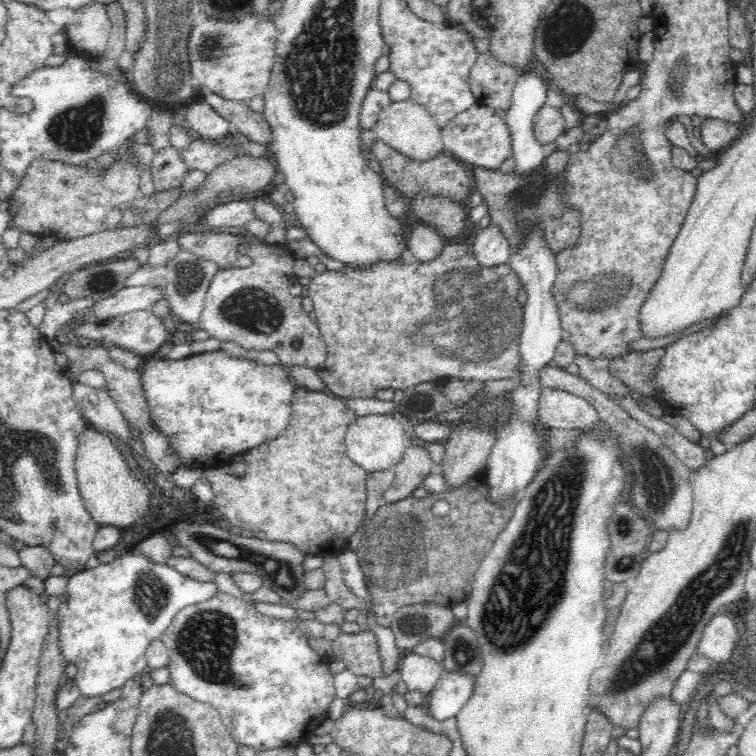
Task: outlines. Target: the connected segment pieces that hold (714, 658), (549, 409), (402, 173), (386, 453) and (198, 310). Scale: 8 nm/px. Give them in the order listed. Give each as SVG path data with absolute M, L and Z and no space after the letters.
M734 613L715 615L699 641L697 654L706 656L716 669L731 660L734 649L741 642L734 619Z
M552 387L542 388L537 407L539 419L545 428L580 430L600 421L592 402Z
M378 139L374 142L372 152L382 167L381 174L384 175L388 185L394 187L406 200L412 199L414 194L425 190L426 194L444 197L454 203L467 203L471 192L474 191L475 181L471 177L469 167L446 152L428 162L410 161Z
M390 414L360 416L350 424L345 434L348 458L366 472L388 470L398 464L412 441L407 438L403 425Z
M180 252L164 266L158 267L146 263L128 276L127 287L160 287L164 289L163 298L168 301L170 314L186 324L194 325L198 329L199 315L202 314L205 294L213 279L220 272L220 268L211 260L196 258L191 252Z

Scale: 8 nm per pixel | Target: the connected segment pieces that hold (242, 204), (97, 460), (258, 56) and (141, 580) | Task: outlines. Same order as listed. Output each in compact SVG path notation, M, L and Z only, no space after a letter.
M234 199L210 208L203 219L204 223L211 229L230 228L230 226L244 227L244 225L255 220L255 214L252 214L250 200L238 201Z
M89 427L78 437L75 471L86 510L99 525L130 526L132 522L149 514L150 490L146 487L146 480L132 477L124 456L116 449L106 432Z
M250 13L234 22L206 22L206 18L202 17L194 23L187 43L191 72L203 93L242 101L262 96L274 66L275 22L258 16L258 13Z
M134 548L112 562L100 562L94 568L73 574L67 584L68 599L57 613L58 647L62 649L64 661L77 669L74 683L82 697L100 699L114 689L122 689L128 680L147 668L147 649L157 638L161 639L179 610L211 598L216 591L216 583L188 578L167 563L154 562Z

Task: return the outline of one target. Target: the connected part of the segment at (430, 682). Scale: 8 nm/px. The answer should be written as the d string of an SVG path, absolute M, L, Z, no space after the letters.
M410 654L403 660L400 660L398 671L408 691L417 691L422 694L431 693L436 687L438 679L443 672L443 666L427 658L426 656Z

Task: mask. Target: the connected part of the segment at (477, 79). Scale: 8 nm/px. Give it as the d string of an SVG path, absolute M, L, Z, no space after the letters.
M488 50L478 54L470 70L469 87L477 99L476 104L507 111L516 80L517 70L507 62L501 64Z

